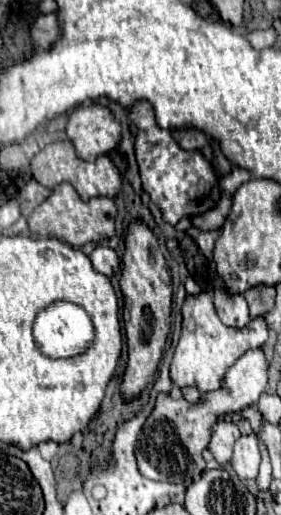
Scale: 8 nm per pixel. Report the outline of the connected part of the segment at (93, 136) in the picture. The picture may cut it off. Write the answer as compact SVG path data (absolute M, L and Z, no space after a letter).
M97 103L79 105L69 113L67 137L75 145L79 159L95 161L99 155L117 147L121 141L121 125Z

